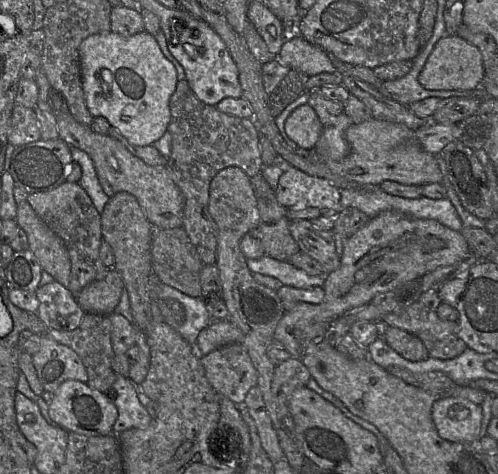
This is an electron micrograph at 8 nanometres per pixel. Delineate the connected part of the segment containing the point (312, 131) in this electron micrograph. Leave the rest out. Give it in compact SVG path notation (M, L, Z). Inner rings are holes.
M308 104L296 107L287 117L284 128L302 149L314 149L324 129L315 110Z

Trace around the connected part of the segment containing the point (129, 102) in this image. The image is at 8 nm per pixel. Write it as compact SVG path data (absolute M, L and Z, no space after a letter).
M112 31L91 35L81 43L79 54L86 105L94 118L106 118L129 143L137 146L153 145L168 131L171 120L170 99L177 87L177 73L153 35L142 32L123 36Z

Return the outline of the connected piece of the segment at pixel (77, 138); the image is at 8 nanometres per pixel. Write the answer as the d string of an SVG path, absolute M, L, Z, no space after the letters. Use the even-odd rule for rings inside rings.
M56 116L59 139L89 155L97 171L100 184L109 198L120 192L132 194L139 202L155 230L183 227L184 197L166 166L149 166L131 154L109 134L99 134L91 126L77 122L73 116Z

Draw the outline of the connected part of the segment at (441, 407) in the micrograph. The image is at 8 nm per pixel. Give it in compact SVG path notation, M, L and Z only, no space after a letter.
M443 397L433 403L432 420L440 437L450 442L479 440L482 406L462 397Z

